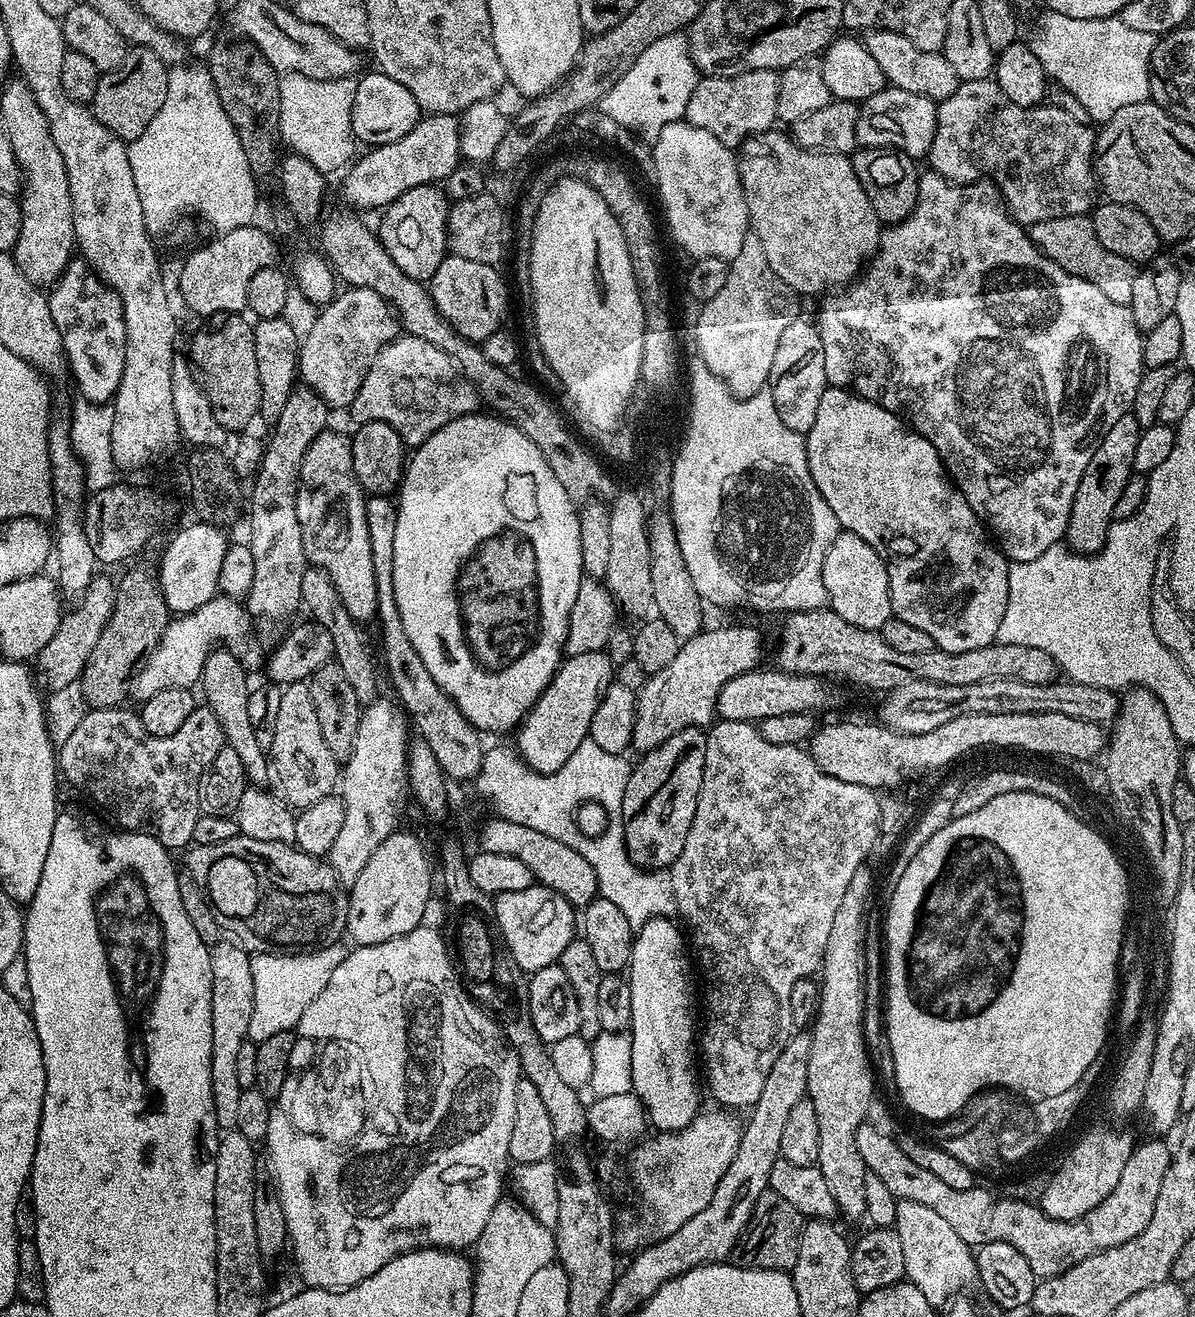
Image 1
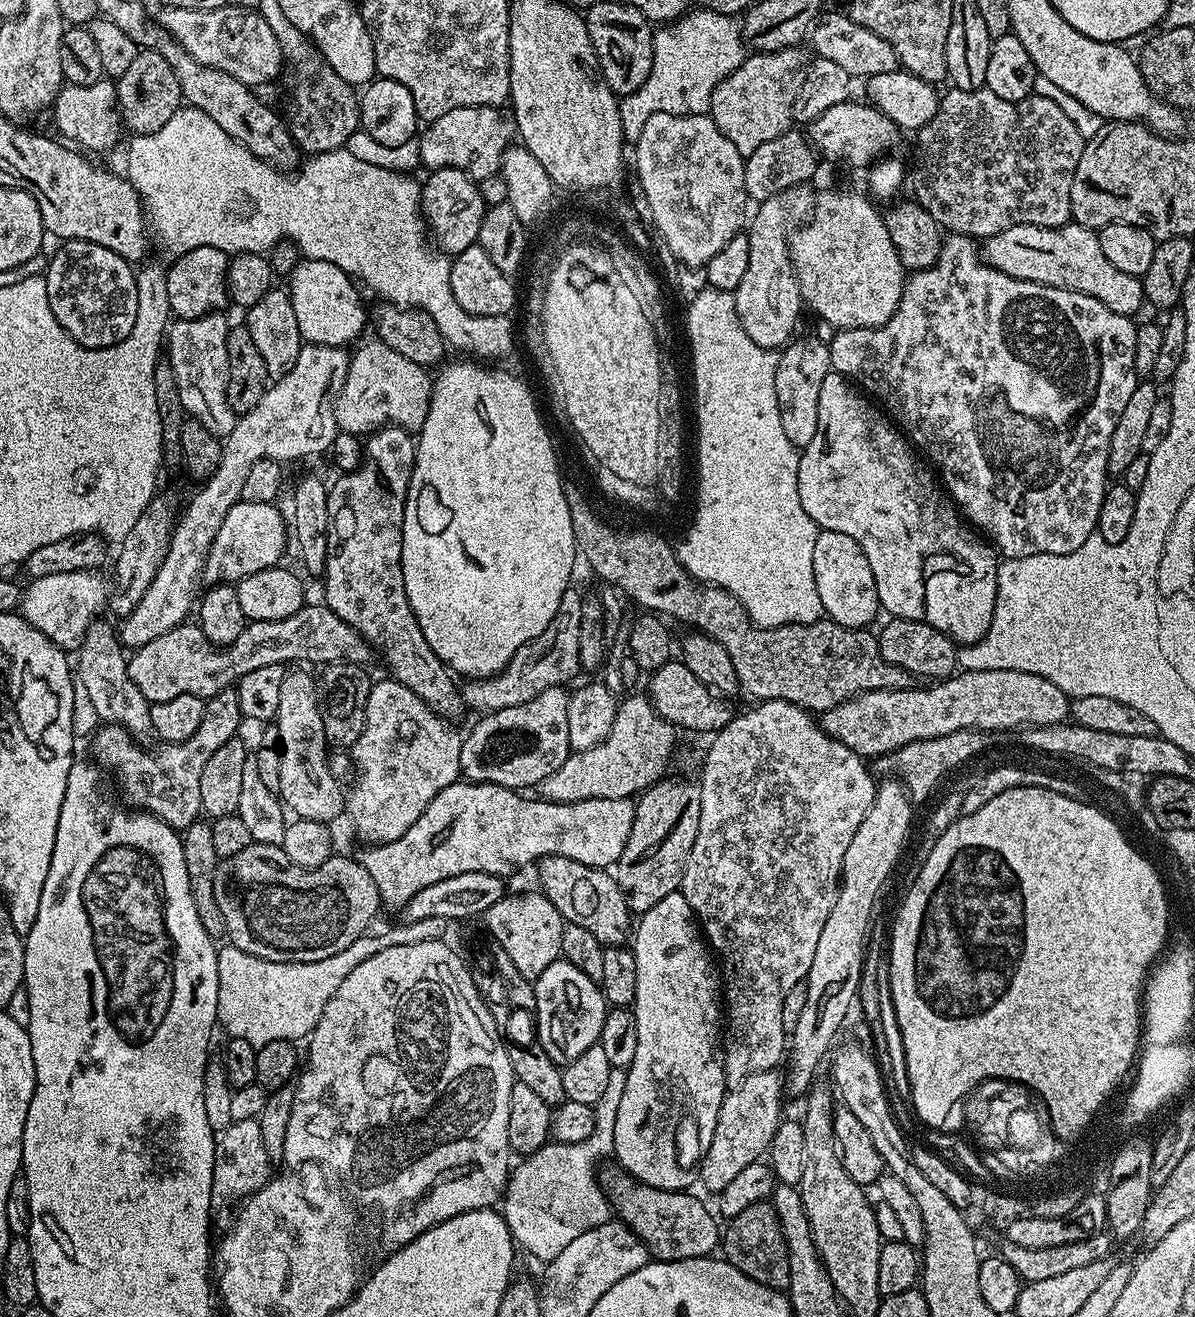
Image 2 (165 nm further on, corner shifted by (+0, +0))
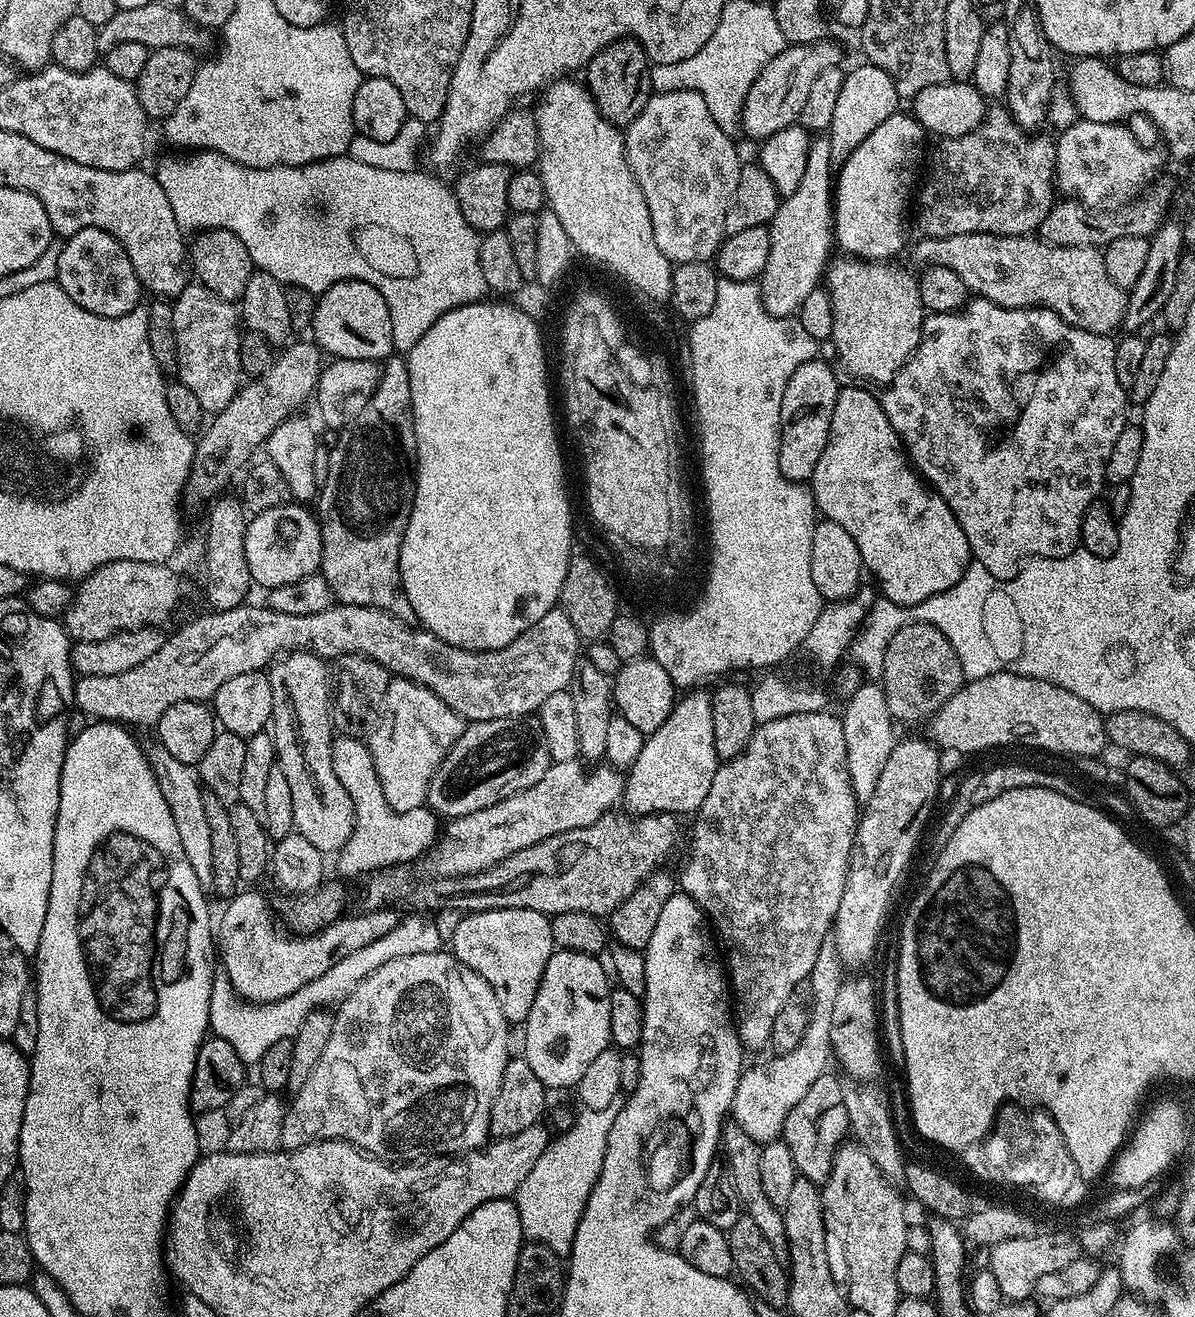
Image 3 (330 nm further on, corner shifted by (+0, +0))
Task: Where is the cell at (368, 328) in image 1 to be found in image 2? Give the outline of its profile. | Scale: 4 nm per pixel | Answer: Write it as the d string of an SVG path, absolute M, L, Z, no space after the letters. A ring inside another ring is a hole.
M305 343L298 354L298 362L294 362L294 370L269 383L258 406L243 413L234 430L223 437L221 460L212 475L197 487L200 489L193 494L192 501L183 505L172 530L168 553L162 566L158 566L158 574L154 574L154 582L150 582L146 594L142 594L132 613L119 621L118 637L125 649L146 646L146 642L154 642L154 638L166 634L166 630L174 630L189 619L188 611L191 608L193 611L198 596L196 580L198 584L208 551L218 534L218 526L222 526L226 514L230 514L230 506L241 500L242 482L246 482L246 473L254 462L300 460L303 456L316 456L331 449L338 429L330 393L342 386L348 373L349 359L347 347Z

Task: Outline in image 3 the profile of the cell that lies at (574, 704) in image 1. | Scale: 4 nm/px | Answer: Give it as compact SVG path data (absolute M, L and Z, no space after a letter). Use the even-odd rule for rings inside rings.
M535 715L477 720L465 727L456 745L448 751L446 758L438 766L428 787L427 807L440 818L469 816L476 810L486 810L486 806L494 806L507 796L534 786L534 782L538 782L538 778L546 774L552 763L554 761L548 749L546 734Z

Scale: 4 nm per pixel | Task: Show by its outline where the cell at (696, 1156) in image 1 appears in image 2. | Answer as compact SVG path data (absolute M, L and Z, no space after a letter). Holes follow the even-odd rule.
M773 1070L750 1074L750 1078L735 1085L725 1095L718 1110L718 1126L714 1126L714 1138L698 1169L699 1183L701 1180L712 1194L719 1194L735 1176L746 1170L746 1166L750 1166L750 1162L761 1159L767 1153L780 1125L780 1111L786 1101L784 1076L778 1073Z

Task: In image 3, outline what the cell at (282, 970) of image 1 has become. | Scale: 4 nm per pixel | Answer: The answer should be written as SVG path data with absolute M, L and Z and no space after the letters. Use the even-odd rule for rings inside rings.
M428 914L405 915L390 930L390 934L370 942L370 946L362 946L355 954L349 954L342 958L342 962L334 962L330 970L306 986L302 986L294 994L290 994L281 1000L275 1000L269 1004L253 1004L241 1000L237 996L228 976L222 970L213 971L212 985L210 986L210 1014L208 1026L213 1037L225 1039L230 1042L238 1058L245 1066L259 1065L262 1054L274 1046L274 1042L291 1040L298 1034L302 1022L312 1012L331 1009L339 1006L378 966L386 966L386 962L394 962L394 958L406 958L409 954L434 954L445 947L442 934L438 934L438 926L435 919Z

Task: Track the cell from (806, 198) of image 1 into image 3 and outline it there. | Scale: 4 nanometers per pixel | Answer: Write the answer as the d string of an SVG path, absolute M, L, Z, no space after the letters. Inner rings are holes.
M840 256L833 259L825 271L824 284L831 298L831 347L836 349L839 363L844 363L856 376L873 380L879 386L891 384L902 366L914 354L920 341L926 309L921 301L917 277L889 261L865 261L857 257Z

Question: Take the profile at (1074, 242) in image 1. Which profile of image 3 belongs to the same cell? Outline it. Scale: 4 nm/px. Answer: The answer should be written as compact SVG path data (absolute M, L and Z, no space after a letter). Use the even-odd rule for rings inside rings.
M975 232L961 236L947 236L941 240L920 238L912 248L912 256L920 266L934 263L954 270L954 274L958 274L958 278L962 278L962 282L968 287L969 293L1003 308L1049 308L1075 328L1105 334L1115 333L1115 328L1119 329L1124 323L1128 292L1110 282L1110 274L1106 274L1104 254L1099 247L1058 246L1032 234L995 236Z

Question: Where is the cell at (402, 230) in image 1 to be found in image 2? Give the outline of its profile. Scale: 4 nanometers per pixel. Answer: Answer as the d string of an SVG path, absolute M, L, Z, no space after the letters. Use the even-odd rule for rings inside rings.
M437 168L429 171L427 175L428 181L423 181L420 189L420 210L435 247L454 258L462 250L466 250L471 244L479 241L486 211L486 205L480 193L480 185L463 168Z

